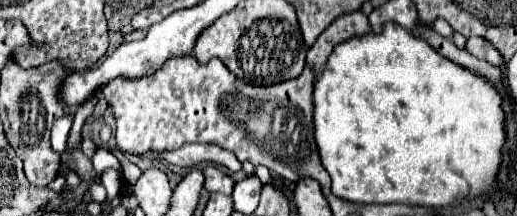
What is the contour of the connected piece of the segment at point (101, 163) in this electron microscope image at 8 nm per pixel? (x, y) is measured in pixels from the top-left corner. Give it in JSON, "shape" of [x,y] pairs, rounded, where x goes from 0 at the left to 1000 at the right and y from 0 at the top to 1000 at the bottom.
{"shape":[[[188,685],[188,704],[184,704],[184,722],[176,731],[176,750],[180,750],[180,778],[184,778],[188,806],[199,806],[207,778],[234,787],[230,741],[226,741],[207,685]]]}

